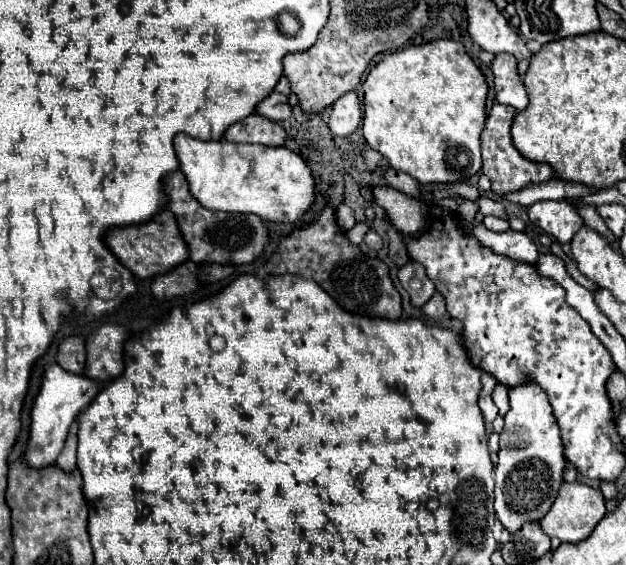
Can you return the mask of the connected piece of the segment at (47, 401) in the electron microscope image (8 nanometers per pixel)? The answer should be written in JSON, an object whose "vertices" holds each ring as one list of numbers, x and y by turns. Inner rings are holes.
{"vertices":[[58,364,46,366,44,374,42,374,40,390,38,390,32,410,30,410,30,438,28,438,22,458,26,462,30,462,30,466,36,470,54,466,58,454,64,448,70,424,94,400,96,394,98,394,98,382,86,380,84,376,78,376,78,374,70,374,70,372,62,370]]}

